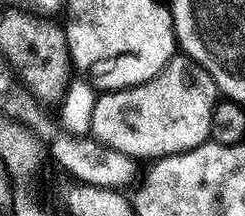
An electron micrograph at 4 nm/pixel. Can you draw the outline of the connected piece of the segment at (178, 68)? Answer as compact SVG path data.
M176 54L164 66L164 70L160 70L160 74L156 74L148 82L137 84L134 88L122 88L118 92L102 92L94 102L89 135L99 144L123 152L135 161L153 162L163 156L187 152L207 143L210 140L212 110L218 105L219 99L218 87L216 82L212 82L208 70L201 68L189 56Z

